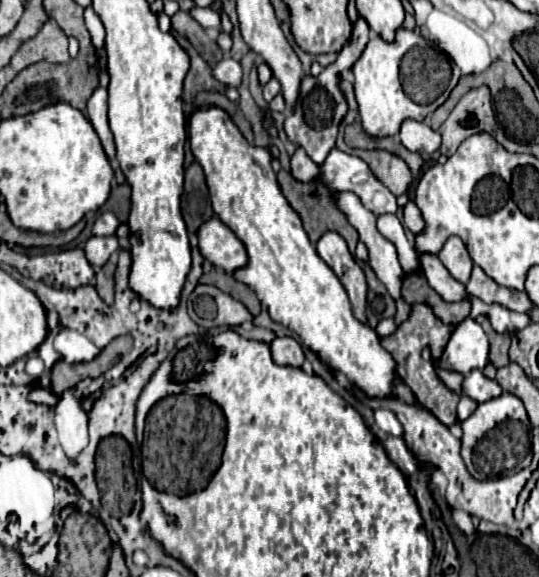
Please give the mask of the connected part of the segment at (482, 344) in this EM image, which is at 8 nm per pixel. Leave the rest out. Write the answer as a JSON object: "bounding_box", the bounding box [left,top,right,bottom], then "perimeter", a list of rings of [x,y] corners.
{"bounding_box":[439,318,489,374],"perimeter":[[[465,318],[453,330],[439,364],[445,370],[469,374],[475,368],[479,370],[485,368],[487,354],[489,354],[489,342],[483,328],[473,318]]]}

